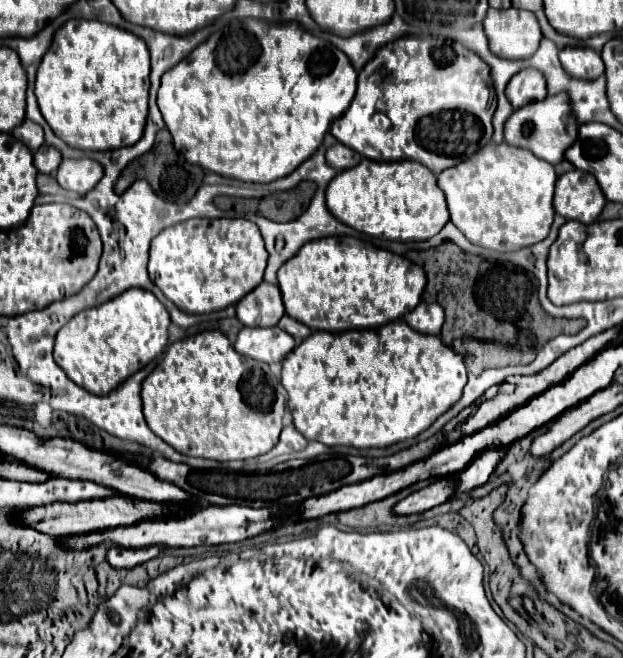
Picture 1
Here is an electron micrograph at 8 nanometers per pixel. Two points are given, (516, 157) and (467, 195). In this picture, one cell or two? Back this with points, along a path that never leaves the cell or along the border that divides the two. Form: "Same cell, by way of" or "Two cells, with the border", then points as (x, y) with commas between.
Same cell, by way of (479, 190)

